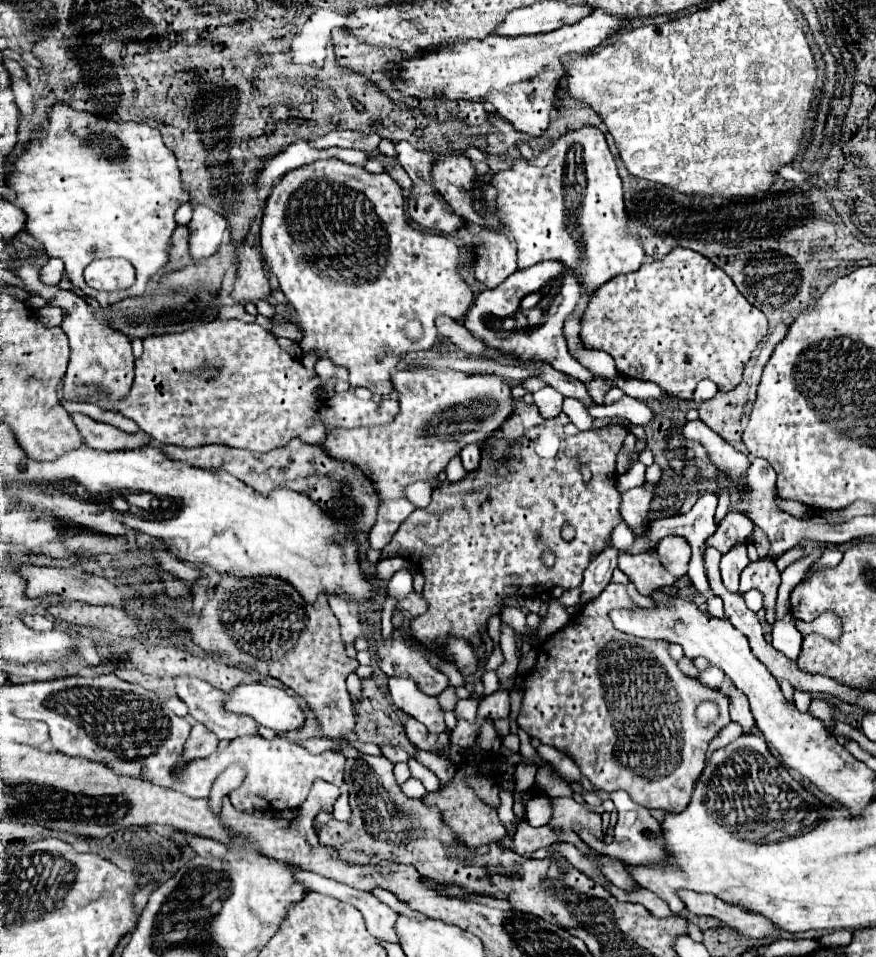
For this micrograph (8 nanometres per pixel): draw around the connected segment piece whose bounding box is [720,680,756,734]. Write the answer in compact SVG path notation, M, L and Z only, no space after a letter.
M724 680L720 692L730 696L730 702L732 702L730 704L730 718L732 718L732 722L738 722L742 726L744 734L750 734L752 728L756 726L756 722L752 718L752 712L750 712L750 706L748 706L748 698L740 690L736 690L730 680Z

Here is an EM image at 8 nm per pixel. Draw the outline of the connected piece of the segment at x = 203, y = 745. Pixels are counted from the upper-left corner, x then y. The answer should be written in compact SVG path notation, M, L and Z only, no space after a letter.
M196 722L192 726L190 738L184 746L182 762L188 762L190 758L204 758L204 756L216 752L216 744L218 744L218 738L214 736L214 732L210 732L202 722Z

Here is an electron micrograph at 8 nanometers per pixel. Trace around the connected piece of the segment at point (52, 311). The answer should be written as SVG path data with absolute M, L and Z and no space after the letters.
M44 306L38 310L38 318L44 326L60 326L62 322L62 309L54 306Z

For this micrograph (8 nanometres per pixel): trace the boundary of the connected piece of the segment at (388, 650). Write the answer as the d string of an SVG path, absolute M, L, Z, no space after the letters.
M394 632L392 640L388 642L382 638L378 640L378 656L384 674L412 678L416 686L428 696L438 696L448 686L448 678L432 668L422 652L412 650L400 638L400 632Z

